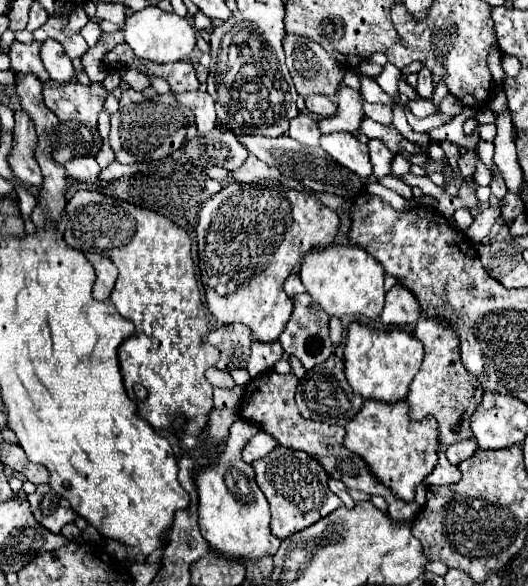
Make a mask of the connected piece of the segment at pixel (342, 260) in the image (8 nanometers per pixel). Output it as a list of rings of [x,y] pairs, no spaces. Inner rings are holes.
[[[328,245],[322,249],[310,249],[302,257],[300,273],[304,287],[314,301],[330,315],[356,315],[378,319],[384,307],[384,269],[382,265],[358,245]]]

